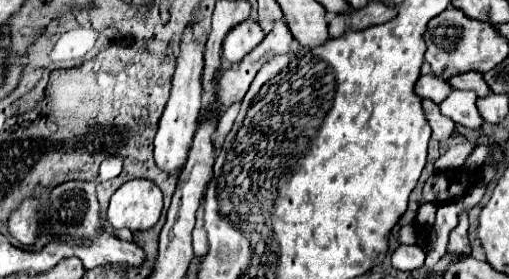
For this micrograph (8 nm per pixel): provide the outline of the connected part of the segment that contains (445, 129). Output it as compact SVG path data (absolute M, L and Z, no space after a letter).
M423 99L423 109L425 109L425 117L433 129L433 139L435 141L447 141L453 131L455 131L455 123L451 119L447 119L441 111L439 111L439 105L433 103L431 99Z

